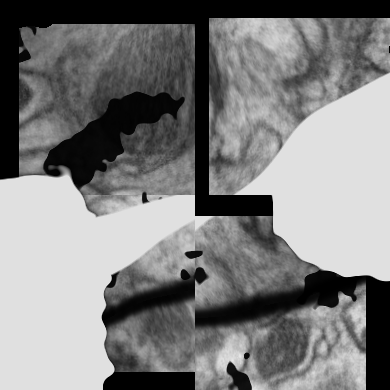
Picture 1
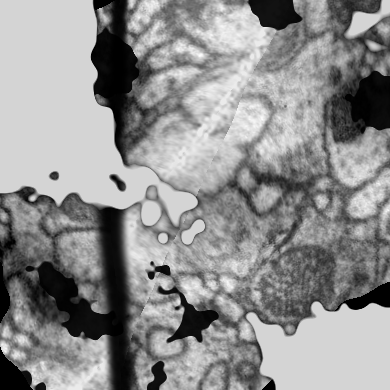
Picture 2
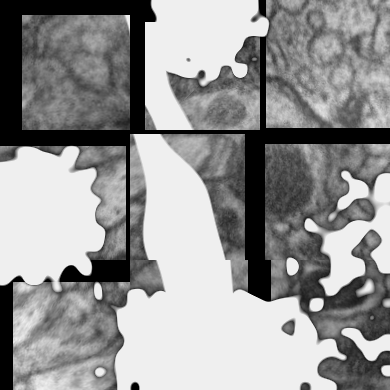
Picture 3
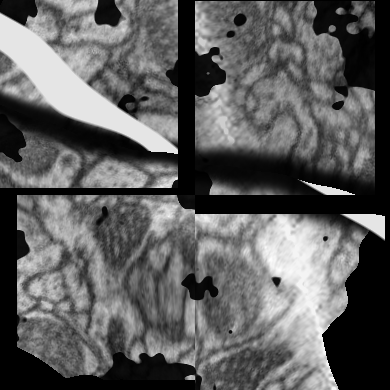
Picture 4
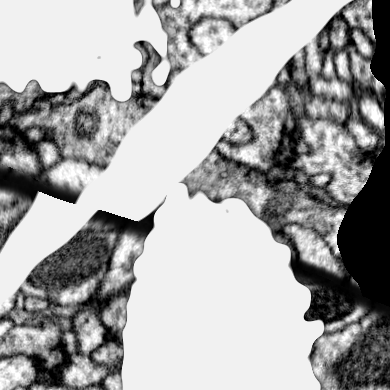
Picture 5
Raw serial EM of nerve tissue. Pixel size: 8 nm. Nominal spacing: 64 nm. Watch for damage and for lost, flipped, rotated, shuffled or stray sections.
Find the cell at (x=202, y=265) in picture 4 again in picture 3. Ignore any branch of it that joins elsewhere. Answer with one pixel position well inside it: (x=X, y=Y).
(x=313, y=258)

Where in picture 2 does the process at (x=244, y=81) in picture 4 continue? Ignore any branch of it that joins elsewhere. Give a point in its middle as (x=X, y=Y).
(x=228, y=282)

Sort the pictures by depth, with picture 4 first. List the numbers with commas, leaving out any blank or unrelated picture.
4, 1, 2, 5, 3

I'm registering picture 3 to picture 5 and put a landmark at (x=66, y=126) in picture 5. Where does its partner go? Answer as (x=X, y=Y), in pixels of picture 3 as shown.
(x=204, y=113)

